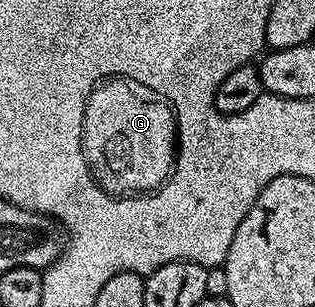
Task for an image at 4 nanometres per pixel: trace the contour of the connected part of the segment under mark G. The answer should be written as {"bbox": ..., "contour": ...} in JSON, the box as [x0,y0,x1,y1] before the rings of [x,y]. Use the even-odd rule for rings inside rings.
{"bbox":[81,77,177,195],"contour":[[[109,77],[93,88],[87,101],[87,109],[83,117],[83,137],[81,143],[85,147],[85,160],[89,163],[92,178],[97,180],[102,190],[113,195],[144,193],[156,190],[161,186],[161,163],[165,169],[172,168],[175,159],[172,154],[161,159],[161,151],[176,150],[177,116],[173,104],[147,85],[134,79]]]}

